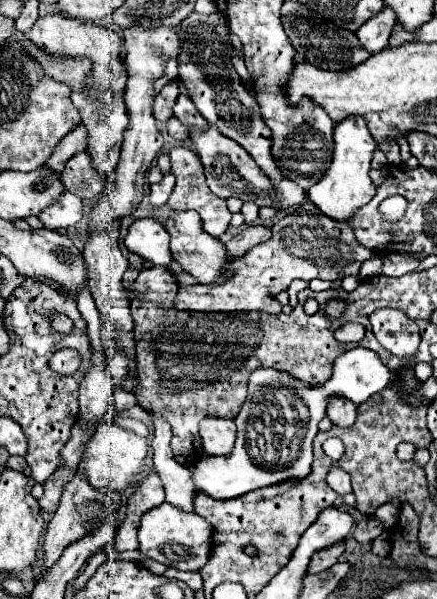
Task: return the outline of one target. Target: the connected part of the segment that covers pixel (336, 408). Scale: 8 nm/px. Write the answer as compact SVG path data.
M329 398L327 400L327 416L337 426L351 426L357 416L357 406L347 398Z

